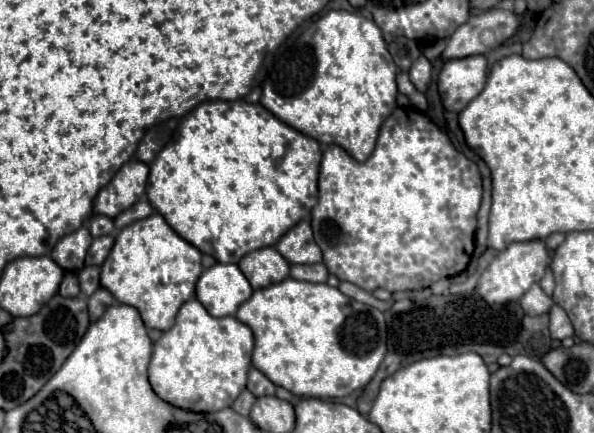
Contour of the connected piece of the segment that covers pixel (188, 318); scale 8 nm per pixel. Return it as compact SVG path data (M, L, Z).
M191 299L179 309L175 325L153 343L149 383L163 401L181 409L209 413L231 407L245 389L253 341L253 331L237 317L211 317L197 299Z

